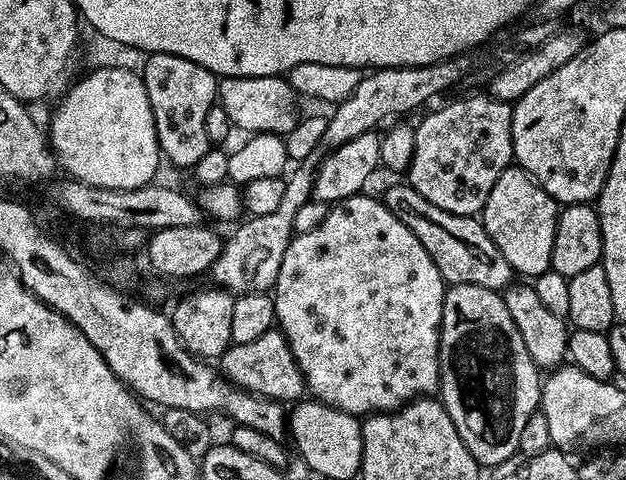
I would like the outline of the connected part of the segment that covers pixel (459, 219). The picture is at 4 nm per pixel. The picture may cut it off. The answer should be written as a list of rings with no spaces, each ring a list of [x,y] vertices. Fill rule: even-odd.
[[[399,180],[396,186],[388,188],[381,194],[381,201],[387,205],[389,212],[421,240],[425,252],[437,264],[437,272],[441,272],[444,283],[477,284],[481,288],[504,291],[513,282],[513,271],[509,260],[501,256],[501,252],[493,244],[493,240],[485,232],[482,221],[470,214],[454,214],[445,212],[445,208],[437,208],[437,204],[429,204],[421,192]]]

